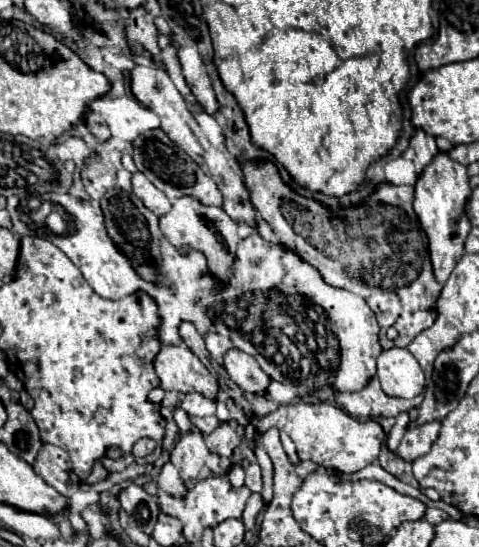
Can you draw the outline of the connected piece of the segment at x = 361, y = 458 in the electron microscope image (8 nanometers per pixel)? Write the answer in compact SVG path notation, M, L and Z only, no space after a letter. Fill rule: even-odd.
M288 403L288 405L278 405L276 411L270 415L286 415L286 429L292 433L292 439L298 447L298 457L302 461L310 459L318 465L324 465L326 469L340 471L344 475L352 475L364 465L376 461L380 453L380 445L384 441L384 429L380 423L374 419L360 421L352 415L348 415L344 409L330 405L330 403ZM292 415L292 427L288 423Z

